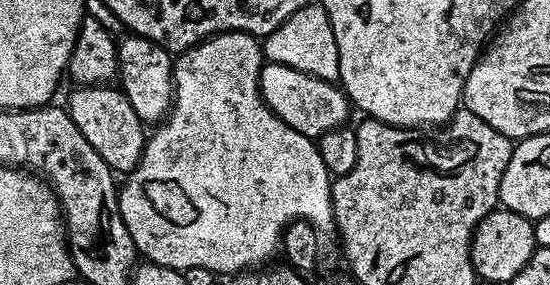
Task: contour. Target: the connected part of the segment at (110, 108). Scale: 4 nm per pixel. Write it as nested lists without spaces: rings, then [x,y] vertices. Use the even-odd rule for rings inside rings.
[[[83,85],[74,88],[74,93],[69,97],[67,112],[69,118],[83,131],[83,139],[99,151],[103,163],[107,163],[114,174],[128,175],[141,161],[147,140],[146,126],[135,115],[127,95],[120,88],[104,85]]]

